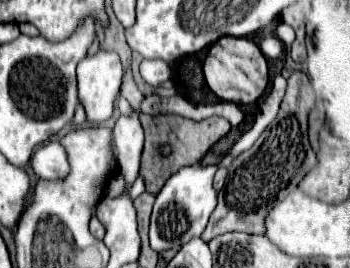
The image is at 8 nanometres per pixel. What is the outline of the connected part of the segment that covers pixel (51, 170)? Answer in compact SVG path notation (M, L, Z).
M52 140L34 152L32 170L38 178L60 178L68 174L64 148L60 148L58 140Z

